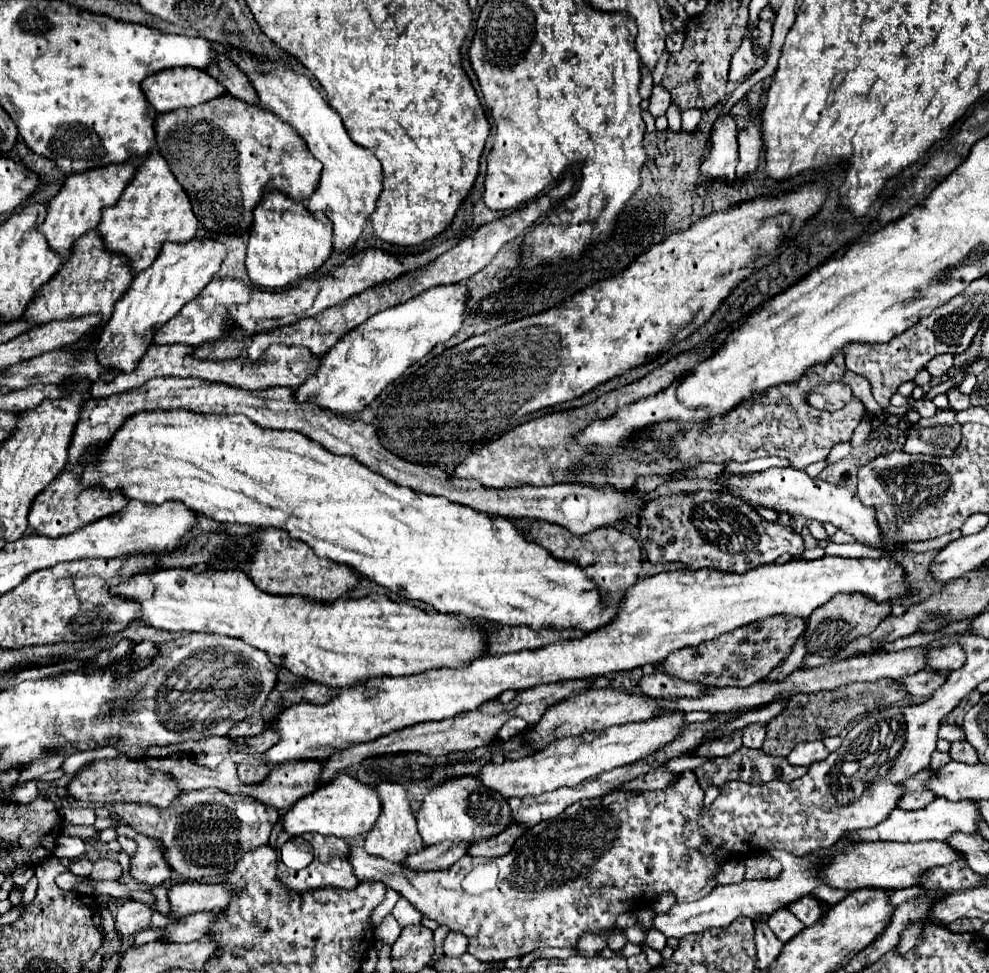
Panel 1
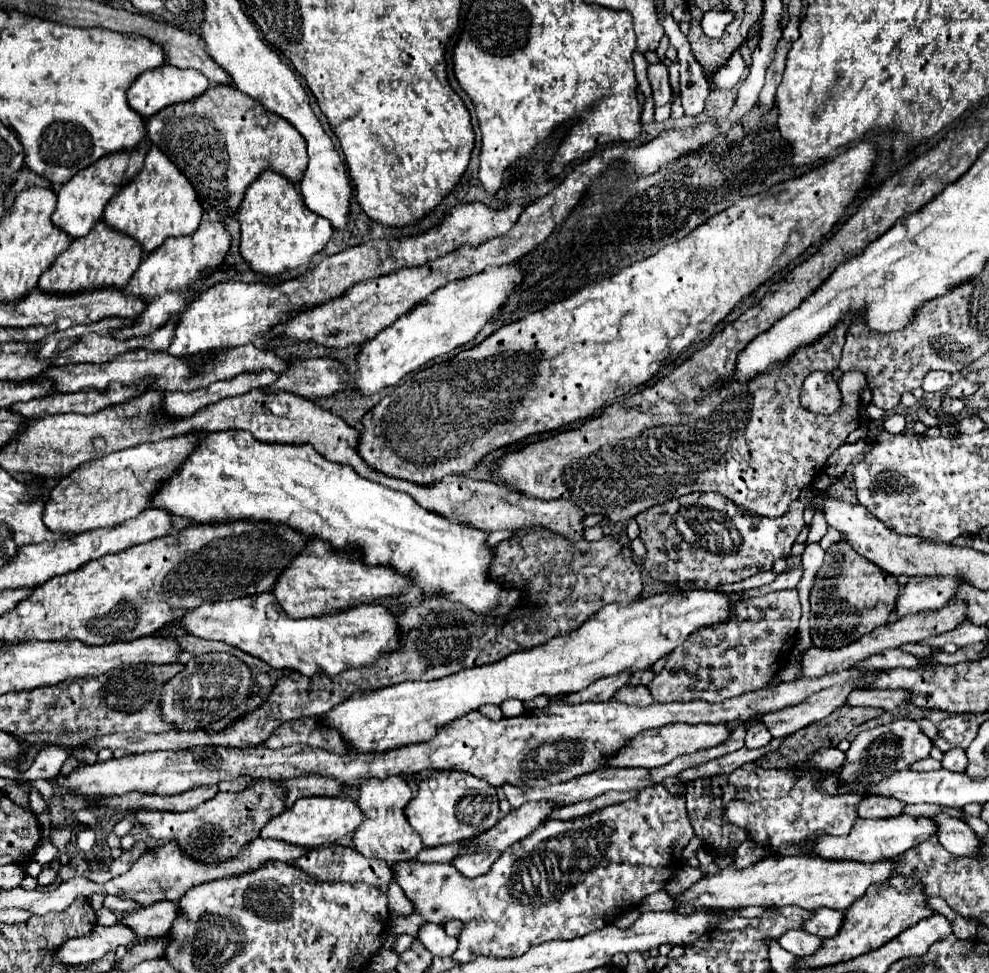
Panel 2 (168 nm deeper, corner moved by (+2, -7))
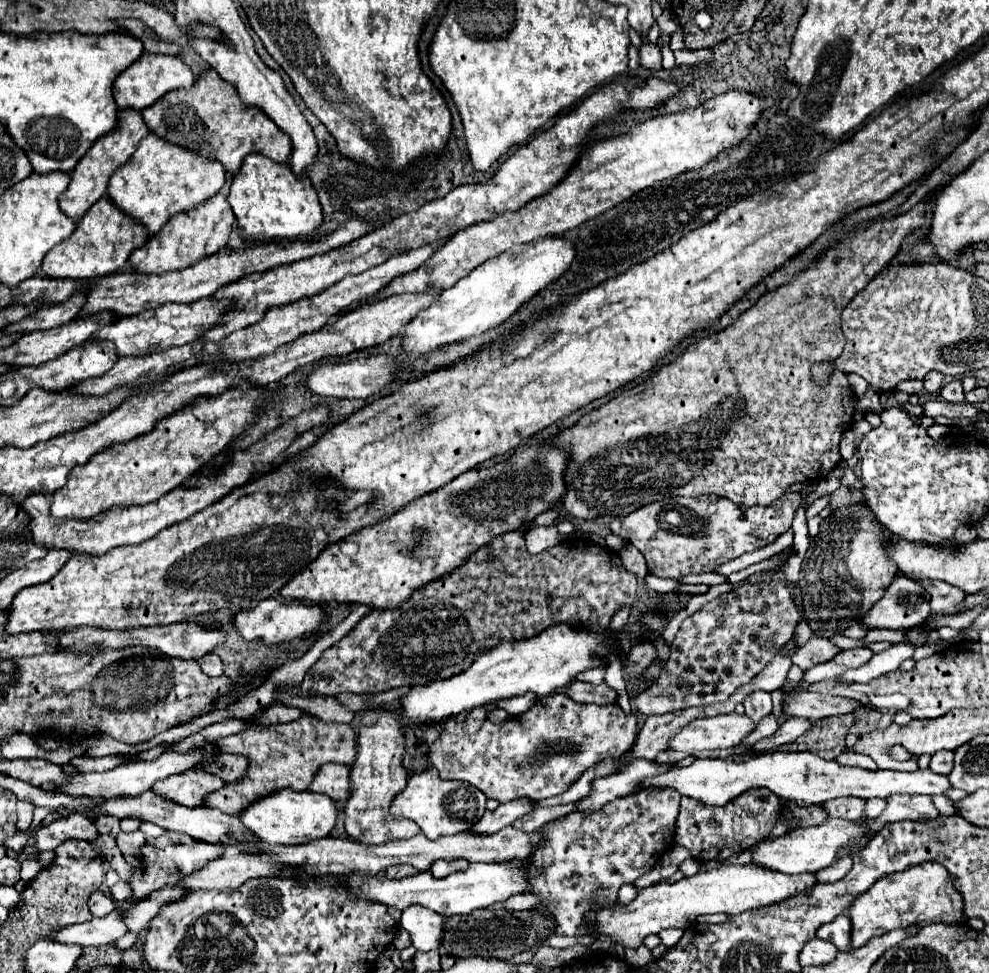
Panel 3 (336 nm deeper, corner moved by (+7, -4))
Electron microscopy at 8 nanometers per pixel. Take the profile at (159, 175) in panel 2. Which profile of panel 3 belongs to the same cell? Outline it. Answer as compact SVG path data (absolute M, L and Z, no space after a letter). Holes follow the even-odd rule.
M149 133L139 143L131 159L121 169L117 169L117 173L113 173L107 197L117 209L139 221L149 235L155 235L173 215L187 213L219 193L225 185L225 179L227 173L217 161L209 161Z

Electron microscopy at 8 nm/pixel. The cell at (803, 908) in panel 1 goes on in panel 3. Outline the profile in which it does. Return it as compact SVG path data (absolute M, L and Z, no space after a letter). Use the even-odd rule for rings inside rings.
M837 915L831 923L825 923L817 929L817 937L831 941L839 951L849 951L849 929L851 929L849 917Z

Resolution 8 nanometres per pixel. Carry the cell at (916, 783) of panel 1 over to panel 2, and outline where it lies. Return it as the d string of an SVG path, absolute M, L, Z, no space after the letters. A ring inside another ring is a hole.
M868 796L864 798L856 812L860 818L890 818L890 816L900 816L904 804L892 798L880 798L880 796Z

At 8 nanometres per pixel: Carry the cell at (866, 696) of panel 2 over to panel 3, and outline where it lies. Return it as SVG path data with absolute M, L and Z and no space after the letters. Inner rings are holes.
M803 691L791 699L783 699L783 709L789 717L807 717L811 721L831 717L831 715L841 715L841 713L853 713L859 707L863 705L855 699L833 697L815 691Z

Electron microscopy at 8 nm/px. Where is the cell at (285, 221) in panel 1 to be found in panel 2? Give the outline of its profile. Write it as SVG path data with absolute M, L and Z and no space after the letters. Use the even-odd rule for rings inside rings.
M274 170L262 172L262 176L248 186L238 208L238 222L242 228L240 254L254 272L268 276L310 264L312 256L326 246L334 232L326 218L306 208L298 186Z

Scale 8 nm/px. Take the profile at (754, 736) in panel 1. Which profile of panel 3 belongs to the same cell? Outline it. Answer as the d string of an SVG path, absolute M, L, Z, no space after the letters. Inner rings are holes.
M755 691L749 697L745 697L743 707L745 707L745 715L757 725L763 717L771 715L771 711L773 711L771 695L765 693L765 691Z

